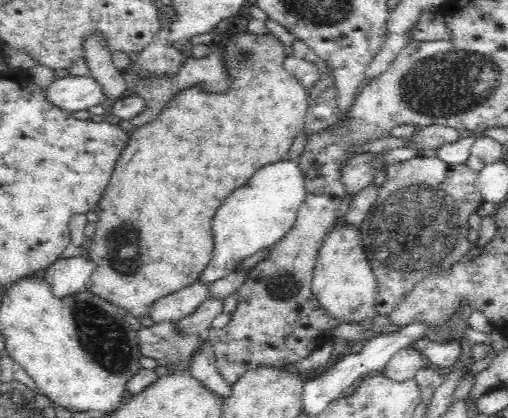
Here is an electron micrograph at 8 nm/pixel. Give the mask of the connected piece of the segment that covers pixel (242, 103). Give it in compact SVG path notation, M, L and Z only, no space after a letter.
M248 30L238 31L238 33L230 37L222 53L224 70L228 74L228 89L226 91L210 93L204 91L201 85L198 84L192 85L188 89L182 89L182 91L172 95L170 101L164 105L164 109L154 119L150 119L148 123L140 125L140 127L136 127L136 129L132 129L128 133L128 143L124 145L124 149L118 155L112 175L110 175L110 179L106 183L106 190L99 200L102 211L100 211L100 217L95 223L94 241L84 247L95 266L86 289L93 291L98 297L102 297L102 299L117 306L125 314L140 317L140 315L148 316L152 305L161 297L176 293L182 287L186 287L198 280L198 277L203 273L203 270L213 257L213 233L210 231L210 221L212 221L216 209L220 207L222 199L226 195L230 195L234 189L242 187L256 173L256 169L260 169L260 167L264 167L268 163L286 160L292 143L304 131L305 117L312 105L308 92L306 92L308 89L299 83L296 77L288 73L287 69L284 69L284 62L289 52L290 50L269 31L262 33L262 35L250 33Z

